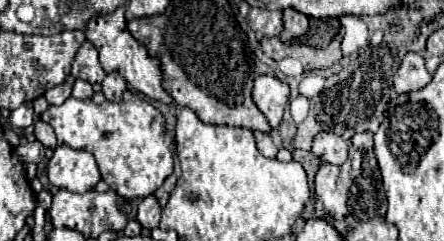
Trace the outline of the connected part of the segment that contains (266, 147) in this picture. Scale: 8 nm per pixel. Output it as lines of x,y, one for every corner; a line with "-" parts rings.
255,131
255,141
257,141
257,149
261,151
261,155
265,157
275,157
277,155
277,145
273,143
273,139
261,131

